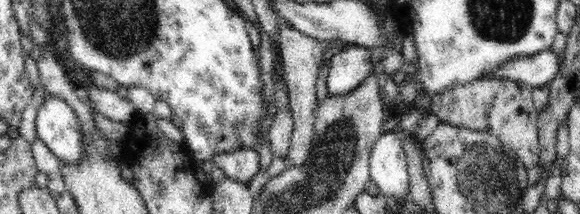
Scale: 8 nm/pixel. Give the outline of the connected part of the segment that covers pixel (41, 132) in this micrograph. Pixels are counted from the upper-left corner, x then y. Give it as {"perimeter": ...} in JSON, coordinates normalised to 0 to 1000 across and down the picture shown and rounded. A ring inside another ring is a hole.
{"perimeter":[[[76,463],[62,528],[62,621],[64,645],[79,668],[83,696],[103,752],[103,766],[131,780],[141,752],[143,724],[143,603],[129,514],[109,463]]]}

